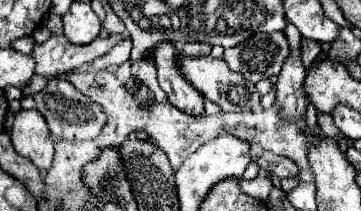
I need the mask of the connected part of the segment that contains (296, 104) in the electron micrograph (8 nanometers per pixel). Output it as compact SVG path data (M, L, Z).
M287 20L287 26L283 32L289 40L289 56L279 72L275 90L277 90L277 102L281 108L281 116L293 122L305 112L309 104L305 96L305 86L303 86L307 68L301 62L301 42L303 42L301 32L297 30L295 24L291 24L291 20Z

